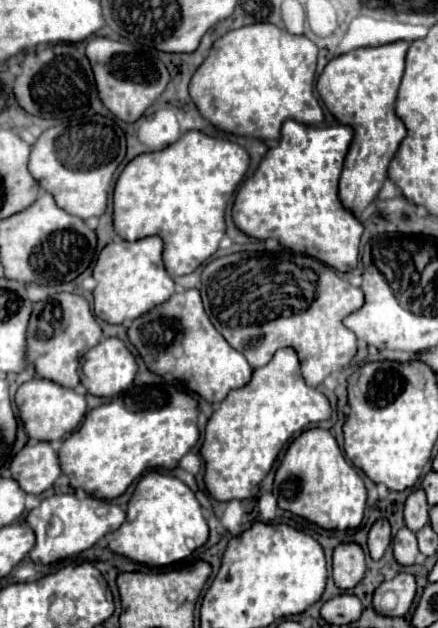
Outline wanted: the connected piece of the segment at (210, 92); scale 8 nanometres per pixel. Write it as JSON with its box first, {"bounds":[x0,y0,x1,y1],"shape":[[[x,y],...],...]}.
{"bounds":[190,23,322,141],"shape":[[[254,23],[234,31],[228,31],[210,47],[208,57],[196,69],[190,81],[190,97],[196,103],[198,113],[210,121],[216,129],[232,135],[252,135],[262,141],[278,141],[280,127],[286,119],[294,119],[304,125],[322,123],[322,107],[314,97],[318,47],[304,35],[292,35],[272,23]]]}

